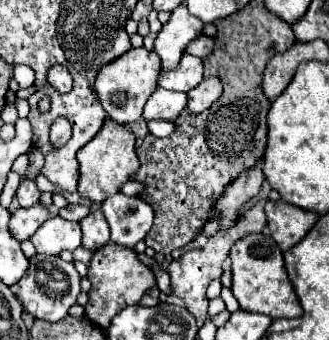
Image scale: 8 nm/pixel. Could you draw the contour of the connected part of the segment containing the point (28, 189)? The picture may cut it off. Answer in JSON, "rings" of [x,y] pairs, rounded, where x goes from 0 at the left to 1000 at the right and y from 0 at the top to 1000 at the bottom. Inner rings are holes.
{"rings":[[[61,541],[55,565],[49,565],[49,582],[55,582],[67,612],[91,612],[91,606],[122,594],[122,571],[128,565],[109,553],[109,541]]]}

